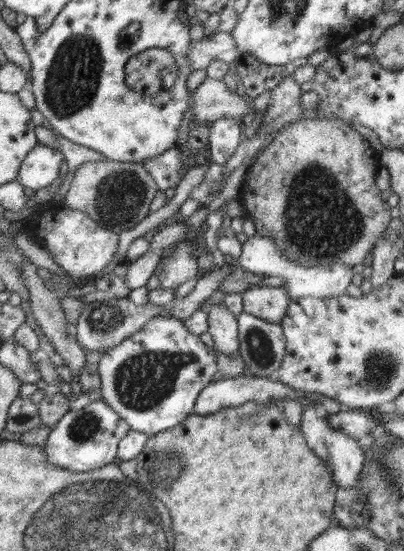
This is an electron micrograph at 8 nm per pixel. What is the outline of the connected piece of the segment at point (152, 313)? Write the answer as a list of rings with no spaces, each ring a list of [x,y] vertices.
[[[129,297],[103,299],[93,301],[84,308],[77,323],[77,335],[75,339],[81,347],[89,351],[101,351],[105,353],[108,349],[115,347],[126,336],[133,335],[143,329],[147,321],[165,316],[164,307],[157,306],[150,301],[146,305],[135,305]]]

